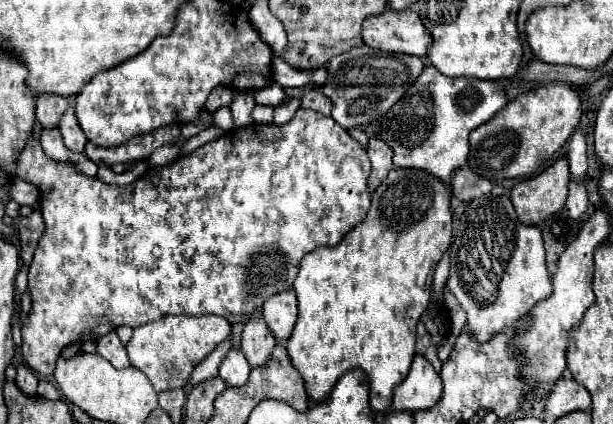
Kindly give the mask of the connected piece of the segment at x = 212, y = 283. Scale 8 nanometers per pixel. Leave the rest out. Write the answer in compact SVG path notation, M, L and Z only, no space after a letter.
M297 109L291 121L285 125L247 125L241 129L231 129L219 139L177 157L173 163L165 167L149 167L145 175L141 175L131 185L105 185L97 177L85 177L75 167L67 163L59 163L55 159L49 159L39 141L29 139L27 147L23 149L17 165L17 177L33 183L39 187L45 197L41 203L41 213L45 219L45 233L41 237L41 245L35 249L31 267L29 267L29 295L31 295L31 311L29 319L21 323L21 335L23 335L23 357L27 365L39 373L39 375L51 375L55 371L55 363L61 355L61 351L67 345L73 343L85 343L85 341L97 341L99 337L107 335L111 329L117 329L121 325L139 327L143 323L157 321L165 315L219 315L225 317L229 323L237 323L243 315L251 315L253 311L261 309L263 303L281 291L293 289L293 281L299 271L301 259L311 253L317 247L335 247L341 243L341 239L359 225L371 205L371 197L367 191L367 177L371 173L371 163L367 157L367 151L355 141L339 123L335 123L331 117L315 113L311 109Z

